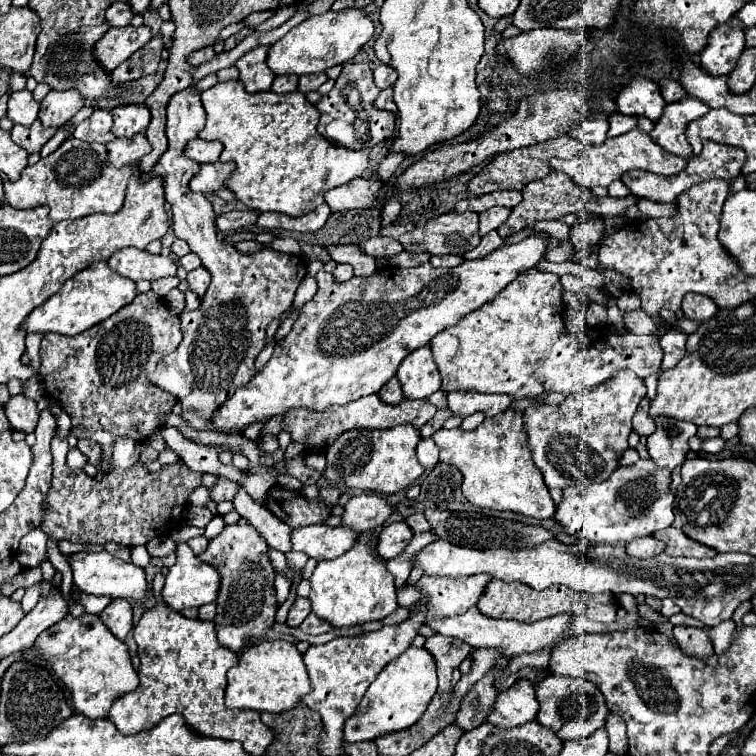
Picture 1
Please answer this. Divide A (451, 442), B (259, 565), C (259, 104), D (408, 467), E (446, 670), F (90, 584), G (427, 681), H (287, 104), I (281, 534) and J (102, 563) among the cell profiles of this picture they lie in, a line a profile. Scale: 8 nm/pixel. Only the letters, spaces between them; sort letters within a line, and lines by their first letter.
A
B
C H
D
E
F J
G
I

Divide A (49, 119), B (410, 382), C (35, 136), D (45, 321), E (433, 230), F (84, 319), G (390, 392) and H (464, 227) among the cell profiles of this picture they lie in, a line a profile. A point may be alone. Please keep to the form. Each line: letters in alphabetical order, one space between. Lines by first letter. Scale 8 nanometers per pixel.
A
B
C
D F
E H
G

